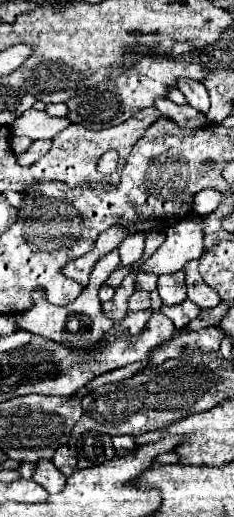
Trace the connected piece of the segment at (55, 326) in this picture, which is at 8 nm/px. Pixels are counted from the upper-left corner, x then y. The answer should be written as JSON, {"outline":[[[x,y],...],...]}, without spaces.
{"outline":[[[117,249],[111,251],[109,255],[105,255],[97,265],[95,269],[91,271],[91,283],[83,289],[83,293],[79,295],[77,301],[73,301],[71,305],[63,307],[63,309],[53,309],[51,303],[47,301],[41,301],[41,303],[35,303],[33,309],[29,309],[27,313],[21,313],[17,315],[17,325],[21,329],[27,329],[31,331],[33,335],[43,335],[55,343],[61,343],[61,345],[71,345],[71,349],[95,349],[103,343],[105,339],[105,333],[113,333],[113,331],[121,330],[121,333],[131,333],[131,335],[137,335],[139,329],[145,327],[145,323],[149,321],[151,317],[151,311],[143,311],[143,313],[129,313],[129,317],[125,319],[127,326],[123,321],[118,323],[112,319],[107,318],[101,311],[101,301],[97,297],[97,291],[101,287],[101,283],[107,279],[107,273],[115,271],[119,265],[119,253]]]}

